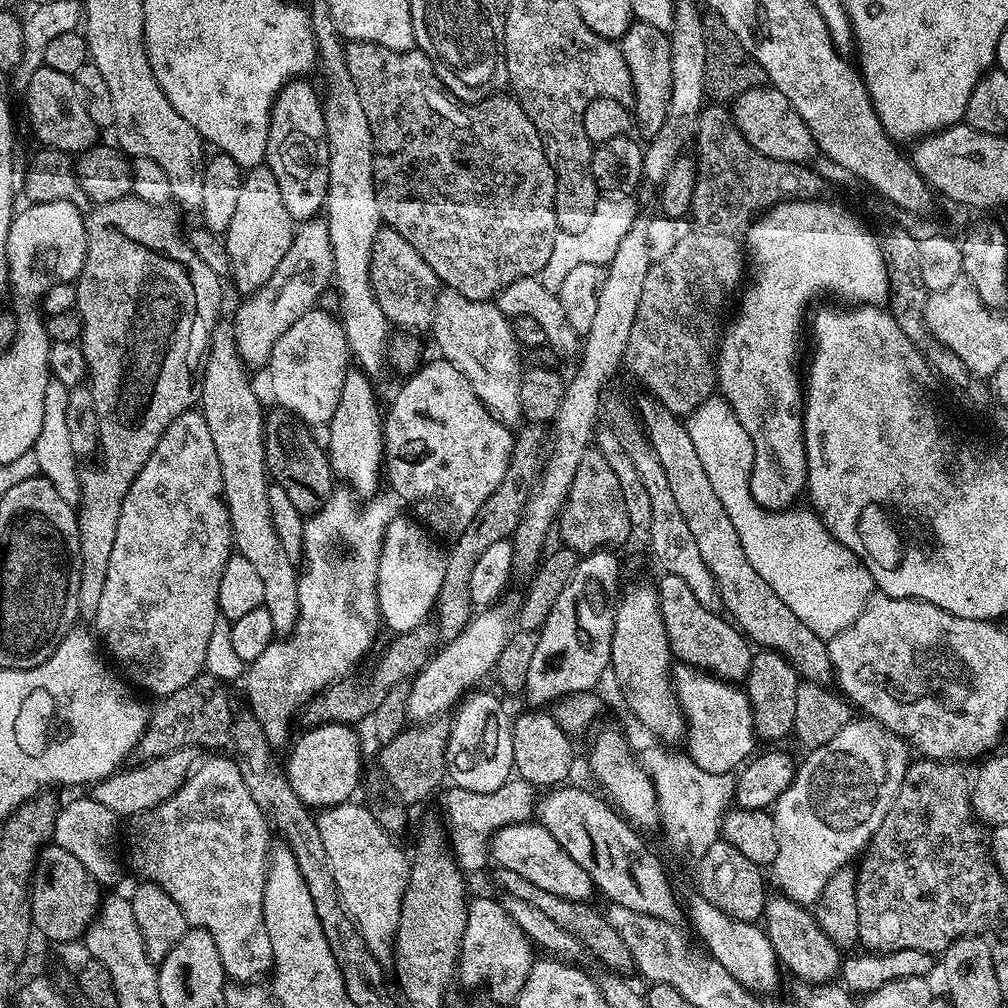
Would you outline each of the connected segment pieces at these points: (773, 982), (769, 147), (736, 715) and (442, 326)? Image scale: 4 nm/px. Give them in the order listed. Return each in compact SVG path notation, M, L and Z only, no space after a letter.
M696 894L686 904L686 920L692 923L694 931L700 935L705 944L707 955L717 960L742 986L757 994L772 994L780 984L781 965L774 954L774 946L770 946L770 938L759 923L747 924L741 920L731 920L726 913L718 910L706 897Z
M761 86L746 90L731 101L730 111L746 142L750 142L754 150L766 154L766 158L804 164L812 155L817 155L818 149L806 122L802 122L794 106L790 106L786 94L782 94L777 88Z
M677 663L673 667L671 678L672 689L676 692L676 700L680 704L680 713L683 714L686 725L687 757L702 770L735 773L753 755L752 747L758 744L745 689L727 680L720 680L717 676L710 676L699 668L691 668L689 664Z
M451 290L441 291L436 298L436 313L430 336L440 347L439 355L454 366L470 382L474 394L484 403L488 413L504 425L521 423L520 353L522 348L512 333L512 321L498 310L492 300L471 300Z

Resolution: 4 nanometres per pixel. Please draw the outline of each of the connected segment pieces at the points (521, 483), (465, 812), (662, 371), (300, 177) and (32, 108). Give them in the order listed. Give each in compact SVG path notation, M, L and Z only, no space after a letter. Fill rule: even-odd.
M525 423L520 430L520 433L515 433L512 442L506 478L498 482L498 490L494 490L494 494L490 494L490 498L482 502L478 514L474 514L474 522L470 522L470 526L466 526L466 530L462 530L460 537L451 541L447 549L446 578L442 578L442 590L438 594L434 609L434 620L436 616L437 624L435 627L441 641L458 638L458 634L462 634L465 626L472 621L474 605L470 598L470 578L473 576L474 566L494 542L502 542L515 534L518 522L524 516L524 507L527 506L528 499L539 481L542 453L546 448L545 425Z
M509 778L493 792L471 792L455 786L449 789L444 796L442 820L450 837L451 853L465 873L476 872L484 863L489 863L490 845L495 832L507 824L523 824L533 819L534 789L522 779Z
M695 230L688 232L680 237L672 246L672 250L662 259L660 257L648 268L645 283L642 285L641 297L638 298L638 309L634 316L633 329L630 330L630 339L627 342L626 354L624 355L625 369L639 380L645 387L643 388L649 395L662 402L671 413L679 416L688 416L696 411L700 405L713 397L717 389L716 382L716 357L719 351L719 343L722 335L722 312L725 310L728 302L737 297L741 286L742 278L746 276L746 258L743 247L736 239L730 237L729 233L720 230Z
M293 78L276 95L264 155L266 167L278 182L287 213L296 222L307 222L321 213L329 186L330 154L324 137L324 105L321 93L316 93L308 82Z
M42 67L35 71L26 91L28 98L28 122L32 132L45 148L62 150L69 154L79 154L98 143L96 123L86 114L82 98L76 89L76 81L58 70Z

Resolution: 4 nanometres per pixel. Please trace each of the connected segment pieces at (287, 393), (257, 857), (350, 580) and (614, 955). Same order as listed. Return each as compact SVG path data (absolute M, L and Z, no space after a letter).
M313 310L302 314L282 338L272 348L272 353L266 365L266 373L272 379L272 392L281 409L297 416L309 426L327 425L334 414L334 406L338 406L338 398L342 394L342 382L346 378L350 367L350 353L348 351L348 340L344 337L343 323L335 315L328 312Z
M224 754L209 755L212 756L209 760L201 759L192 769L190 775L184 779L183 786L172 797L156 808L140 812L127 821L128 852L126 848L126 856L127 859L128 856L132 859L132 864L136 867L136 872L140 878L153 884L160 884L162 890L166 890L166 894L170 894L170 898L174 898L174 902L178 902L182 914L188 919L191 927L206 930L210 934L210 938L214 938L214 946L218 946L218 958L222 958L225 977L232 979L233 976L236 979L233 981L236 982L256 982L261 979L259 976L266 975L265 977L267 977L274 968L270 934L266 930L266 922L264 921L264 887L268 877L268 853L273 847L274 836L270 831L268 817L264 815L264 811L258 806L258 802L254 802L254 798L250 798L250 790L246 790L246 782L242 778L240 765L236 763L235 759L228 757L227 760L226 757L220 755Z
M340 486L317 512L305 519L302 571L296 582L298 622L292 632L283 638L273 639L266 650L262 650L262 654L258 654L258 658L247 665L242 677L242 685L248 691L247 707L258 718L266 738L273 746L289 743L288 731L292 728L292 720L294 724L304 705L326 685L351 673L348 671L371 650L376 631L381 631L380 607L376 597L378 566L386 526L390 526L392 517L398 512L398 508L392 505L393 497L384 495L377 494L361 503L347 487Z
M497 867L495 871L496 884L501 888L501 893L520 898L534 910L542 910L542 914L546 914L546 918L551 918L556 925L562 926L562 930L574 934L574 938L578 938L589 953L593 952L604 963L601 965L605 969L611 970L613 973L624 974L628 972L627 968L633 967L630 952L626 950L626 944L622 942L618 932L610 926L607 915L601 909L599 912L598 909L591 908L593 906L591 903L583 900L558 898L558 894L550 894L547 890L541 890L540 887L534 886L534 882L526 882L526 878L514 874L514 870Z

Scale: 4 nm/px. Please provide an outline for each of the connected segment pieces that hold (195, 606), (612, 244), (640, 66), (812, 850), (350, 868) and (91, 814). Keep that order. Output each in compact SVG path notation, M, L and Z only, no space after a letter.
M199 410L184 412L178 418L174 418L170 426L166 426L162 438L158 438L158 446L154 446L154 454L146 458L146 466L142 466L142 470L136 475L122 502L122 514L118 514L118 534L114 534L114 550L110 553L110 566L106 569L106 586L102 589L102 599L98 602L98 610L94 617L95 635L102 644L104 639L109 652L107 655L109 657L112 655L120 663L119 671L137 689L145 688L146 691L153 692L156 698L163 698L182 690L182 686L190 686L190 682L194 682L194 678L198 678L204 672L206 646L210 646L210 634L214 632L214 622L218 619L220 611L218 582L222 582L222 570L233 552L232 523L228 517L228 507L224 505L222 466L218 462L218 450L214 450L214 438L210 438L210 426L206 426L203 412Z
M600 198L584 231L579 234L557 231L554 238L554 250L550 250L550 258L546 262L546 266L538 273L538 279L542 282L542 286L546 286L546 290L559 293L562 282L566 282L566 274L570 274L570 270L574 270L574 266L586 266L587 264L607 266L614 258L618 244L622 242L622 238L626 238L626 234L633 224L637 223L637 220L634 201Z
M636 20L628 27L626 34L619 40L622 58L626 58L626 66L630 70L632 79L632 98L634 101L634 120L638 125L638 132L644 138L651 138L662 130L666 122L666 110L670 110L670 98L672 97L672 42L669 33L658 26L650 26L646 22Z
M854 718L846 726L842 726L842 730L838 730L838 734L834 734L834 738L830 742L826 742L822 746L811 749L807 753L808 757L803 761L799 761L796 769L796 776L790 782L783 794L781 794L775 802L774 811L772 812L772 821L776 827L778 834L778 854L774 858L774 862L770 866L770 880L776 883L775 891L779 895L790 898L795 904L803 904L805 906L815 905L819 900L822 890L826 890L826 882L830 882L830 878L834 876L839 868L845 867L849 863L848 859L851 856L859 857L861 853L868 847L868 841L871 840L872 835L878 830L878 826L884 824L886 814L890 810L890 806L894 802L896 795L900 793L902 786L902 778L906 774L910 763L910 748L905 741L901 740L899 736L891 735L887 728L883 728L881 724L876 723L875 720L867 718Z
M357 802L339 804L319 809L316 816L318 834L322 834L322 846L326 846L326 858L330 862L330 874L334 874L334 886L338 886L338 894L342 906L347 910L366 946L372 955L383 957L384 947L389 947L396 937L399 926L400 903L403 902L404 891L408 886L409 857L395 844L393 837L384 831L377 822L373 809L363 808Z
M91 798L72 800L65 808L63 805L57 811L54 843L62 846L62 850L70 850L70 854L74 854L74 858L78 858L78 862L82 862L82 866L86 866L86 870L94 877L97 884L101 886L116 884L120 880L120 856L122 860L121 849L120 852L116 849L116 824L118 824L118 817L110 810L106 810L106 806L102 806L102 802Z

